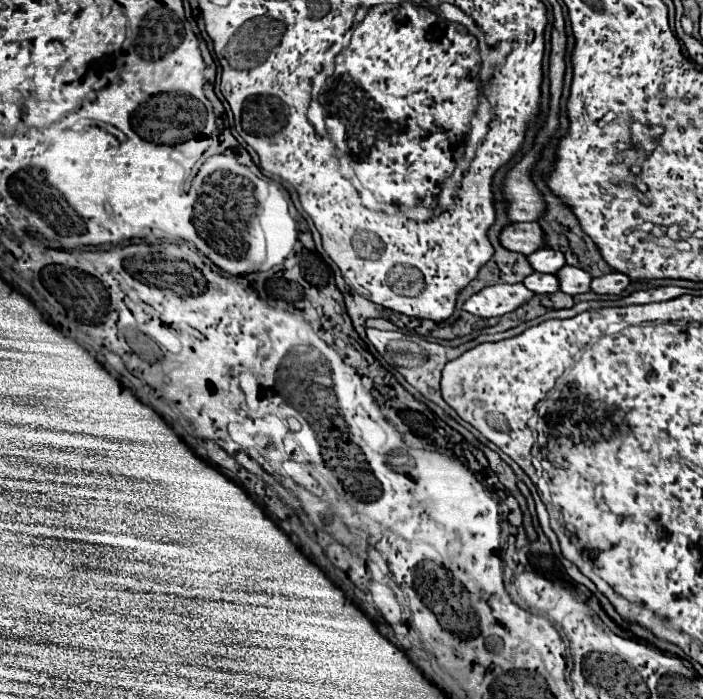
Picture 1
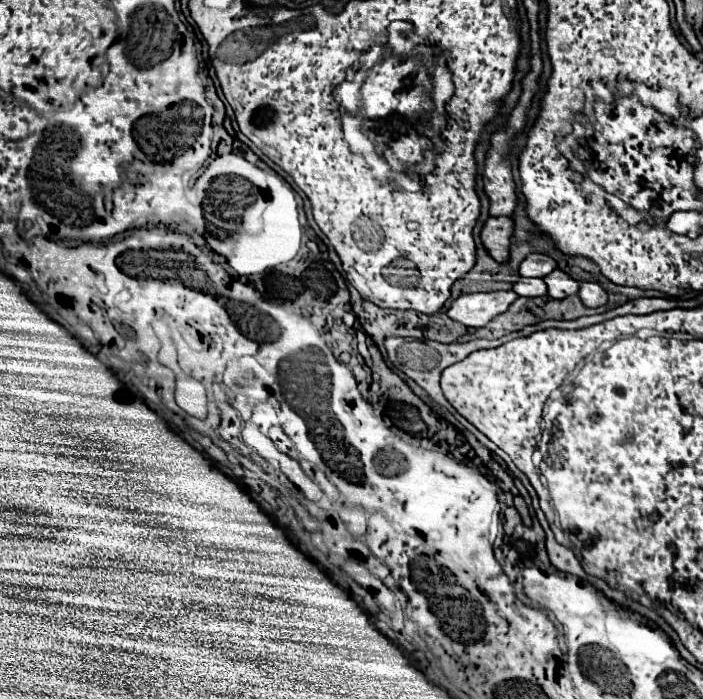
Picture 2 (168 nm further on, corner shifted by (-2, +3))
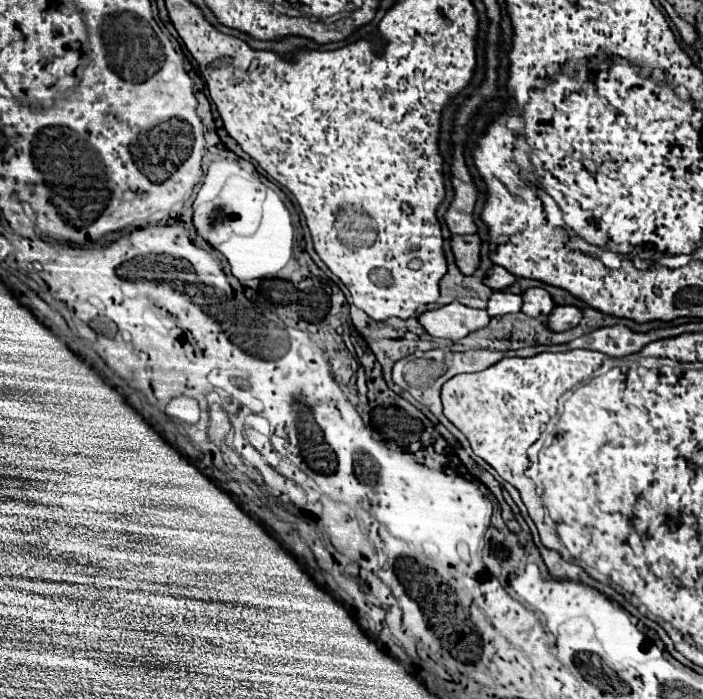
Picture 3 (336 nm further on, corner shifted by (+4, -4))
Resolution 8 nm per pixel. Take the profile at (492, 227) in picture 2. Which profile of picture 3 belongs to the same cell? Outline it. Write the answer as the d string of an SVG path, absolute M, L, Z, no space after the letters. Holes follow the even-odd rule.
M452 235L452 251L464 275L472 275L480 267L480 235Z

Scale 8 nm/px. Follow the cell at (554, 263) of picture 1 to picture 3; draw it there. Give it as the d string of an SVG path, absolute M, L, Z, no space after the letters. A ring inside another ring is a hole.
M494 265L488 279L486 279L486 285L492 287L494 291L502 291L502 289L510 287L512 283L516 283L516 277L508 269L502 269L500 265Z

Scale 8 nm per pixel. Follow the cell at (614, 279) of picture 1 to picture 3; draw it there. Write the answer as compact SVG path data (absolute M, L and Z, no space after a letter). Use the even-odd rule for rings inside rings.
M560 305L548 317L548 327L554 331L566 331L576 327L582 321L582 307L578 305Z

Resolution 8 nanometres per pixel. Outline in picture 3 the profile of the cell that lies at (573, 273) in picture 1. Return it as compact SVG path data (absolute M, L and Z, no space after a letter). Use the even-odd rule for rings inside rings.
M532 287L532 289L526 289L524 293L524 305L522 305L522 311L528 315L528 317L548 317L552 313L552 309L556 307L552 295L542 289L542 287Z

